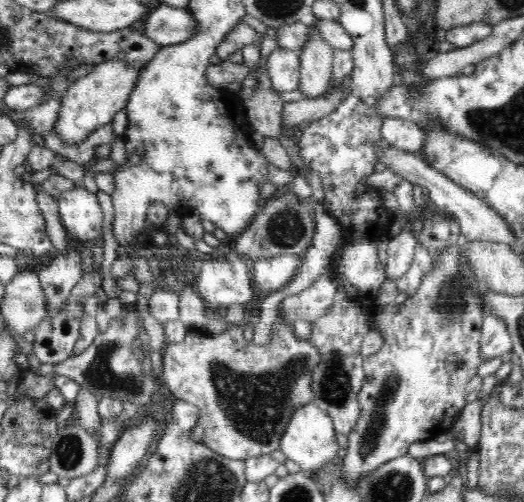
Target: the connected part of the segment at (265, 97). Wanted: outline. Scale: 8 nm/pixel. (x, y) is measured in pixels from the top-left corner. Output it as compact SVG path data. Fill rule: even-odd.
M258 85L251 99L243 102L251 130L259 131L264 137L271 139L282 135L281 112L284 103L275 90L265 90Z

